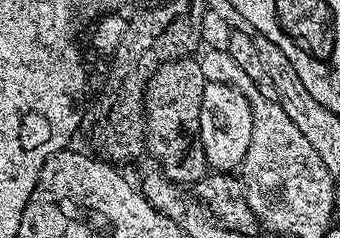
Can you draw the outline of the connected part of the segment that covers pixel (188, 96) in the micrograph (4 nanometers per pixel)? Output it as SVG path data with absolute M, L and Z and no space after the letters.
M185 58L158 66L144 91L144 117L148 123L146 152L156 159L155 167L173 184L195 186L210 171L200 133L205 83L199 59Z

